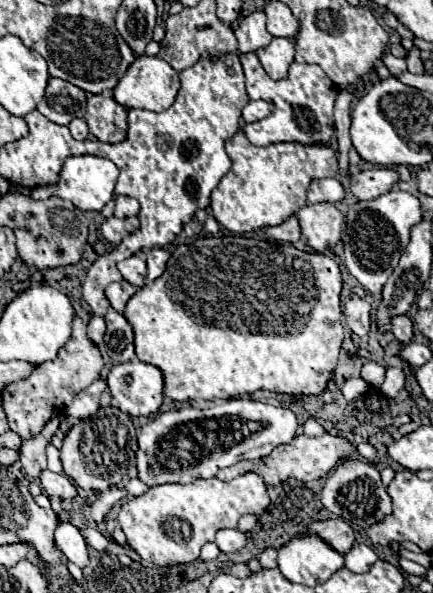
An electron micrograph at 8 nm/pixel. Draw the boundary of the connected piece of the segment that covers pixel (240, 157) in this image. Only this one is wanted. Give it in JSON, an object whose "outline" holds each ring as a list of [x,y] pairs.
{"outline":[[[237,132],[225,142],[225,150],[233,160],[233,166],[213,190],[211,208],[217,222],[237,234],[283,224],[307,204],[307,190],[315,178],[339,174],[337,158],[331,146],[301,146],[281,142],[259,148],[253,146],[243,132]]]}

